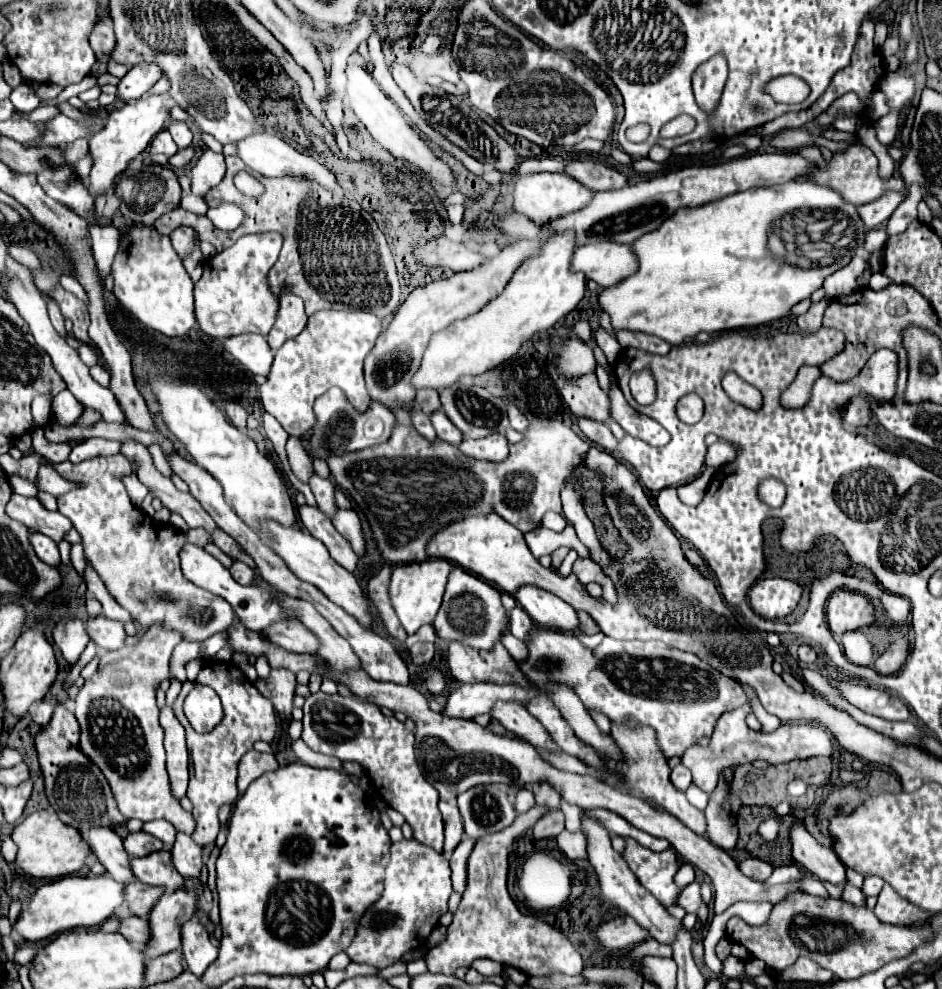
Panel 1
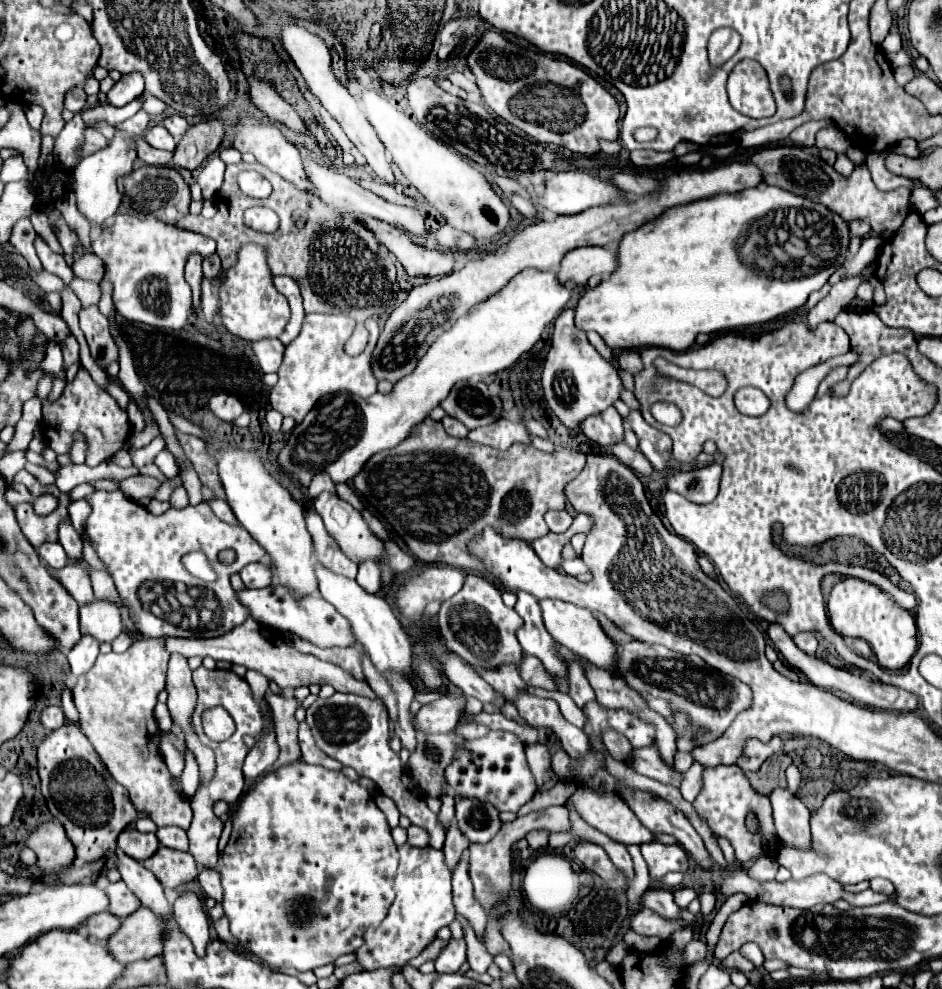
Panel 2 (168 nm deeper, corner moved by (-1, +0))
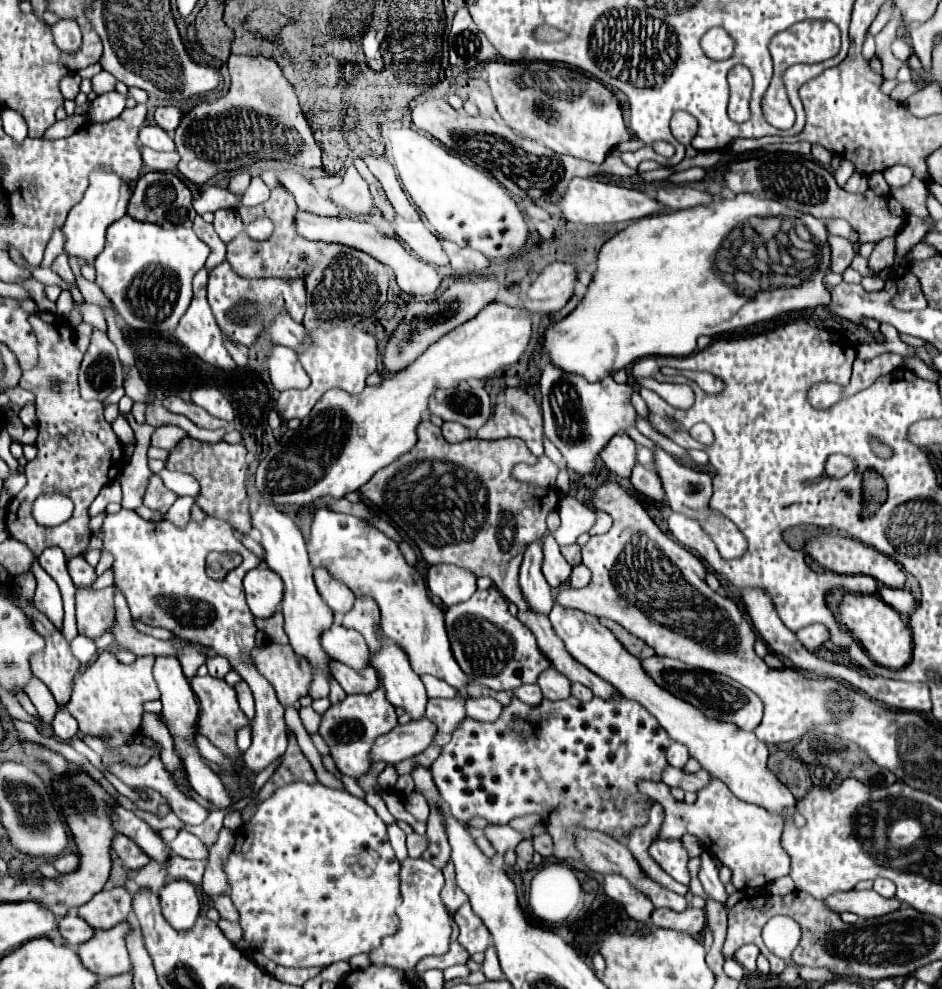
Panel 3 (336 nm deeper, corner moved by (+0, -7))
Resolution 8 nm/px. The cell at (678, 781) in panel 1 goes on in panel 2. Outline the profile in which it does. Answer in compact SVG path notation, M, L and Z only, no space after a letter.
M676 752L676 760L674 760L674 768L680 772L680 774L686 774L692 766L692 756L690 754L684 754L684 752Z

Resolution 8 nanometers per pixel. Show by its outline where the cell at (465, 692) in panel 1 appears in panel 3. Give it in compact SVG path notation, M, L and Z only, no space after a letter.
M425 717L419 723L397 725L387 735L375 739L371 747L371 761L373 763L387 763L395 765L403 759L411 759L417 753L425 751L435 735L435 725Z

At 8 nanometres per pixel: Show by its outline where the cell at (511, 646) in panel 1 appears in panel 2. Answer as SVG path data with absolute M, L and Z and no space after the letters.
M524 656L522 658L522 662L520 662L520 676L524 680L528 680L528 686L552 690L552 680L548 680L548 674L544 672L544 666L534 656Z

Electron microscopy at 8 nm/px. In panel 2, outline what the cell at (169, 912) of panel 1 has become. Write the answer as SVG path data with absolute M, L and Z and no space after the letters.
M140 906L124 920L116 936L108 942L108 948L122 964L160 956L164 950L164 928L166 920L162 916Z

